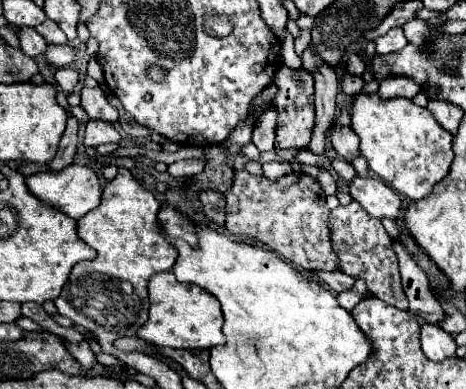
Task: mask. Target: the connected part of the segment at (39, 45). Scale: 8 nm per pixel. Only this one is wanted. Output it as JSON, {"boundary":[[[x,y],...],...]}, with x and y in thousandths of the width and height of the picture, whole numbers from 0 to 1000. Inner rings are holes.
{"boundary":[[[49,69],[41,85],[41,105],[45,105],[45,131],[62,147],[84,147],[97,136],[101,126],[101,105],[67,69]]]}

